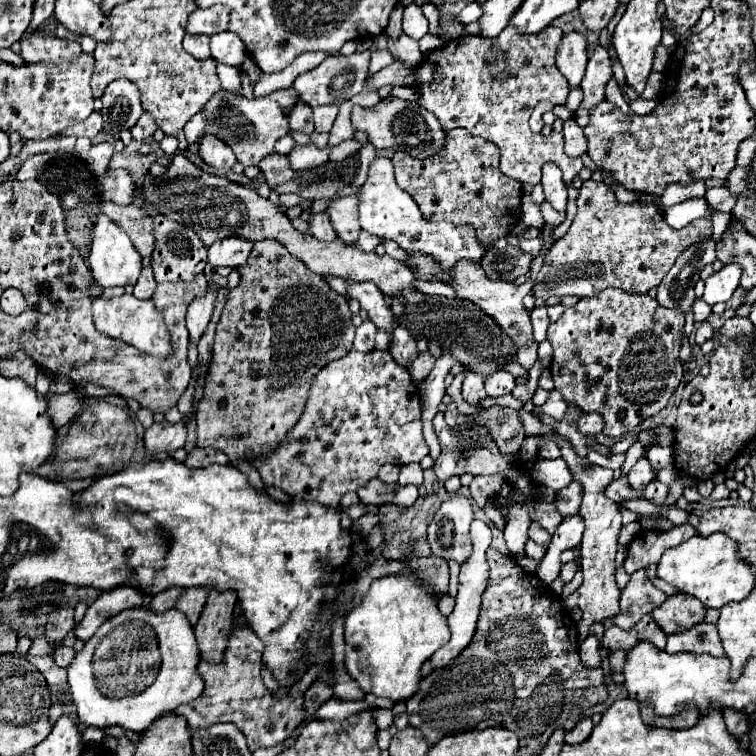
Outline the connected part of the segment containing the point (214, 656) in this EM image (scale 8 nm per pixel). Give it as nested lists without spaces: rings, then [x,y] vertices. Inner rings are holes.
[[[210,589],[200,621],[194,627],[202,661],[220,663],[224,659],[224,649],[228,647],[228,637],[232,633],[234,605],[236,605],[234,591],[218,593],[216,589]]]

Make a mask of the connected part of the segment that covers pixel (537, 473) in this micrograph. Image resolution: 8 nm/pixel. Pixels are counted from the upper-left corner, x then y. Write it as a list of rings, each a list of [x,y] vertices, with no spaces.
[[[538,459],[534,463],[532,475],[540,485],[546,485],[554,491],[568,487],[572,481],[572,473],[564,459]]]

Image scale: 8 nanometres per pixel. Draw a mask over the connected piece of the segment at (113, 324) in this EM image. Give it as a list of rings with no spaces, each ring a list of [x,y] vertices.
[[[126,293],[122,297],[114,297],[114,299],[96,297],[92,303],[92,309],[94,309],[94,325],[100,333],[120,339],[152,357],[164,359],[172,353],[172,339],[170,339],[168,327],[166,327],[164,319],[160,317],[160,311],[154,309],[152,301],[142,301],[142,299],[136,299],[134,295]]]

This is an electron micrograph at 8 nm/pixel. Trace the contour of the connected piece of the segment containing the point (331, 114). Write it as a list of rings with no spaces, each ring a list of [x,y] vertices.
[[[322,105],[314,109],[314,125],[318,133],[328,133],[338,115],[338,105]]]

